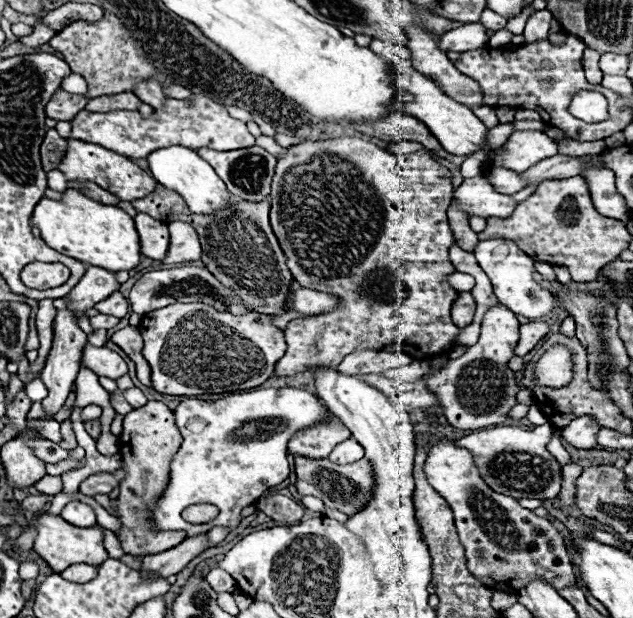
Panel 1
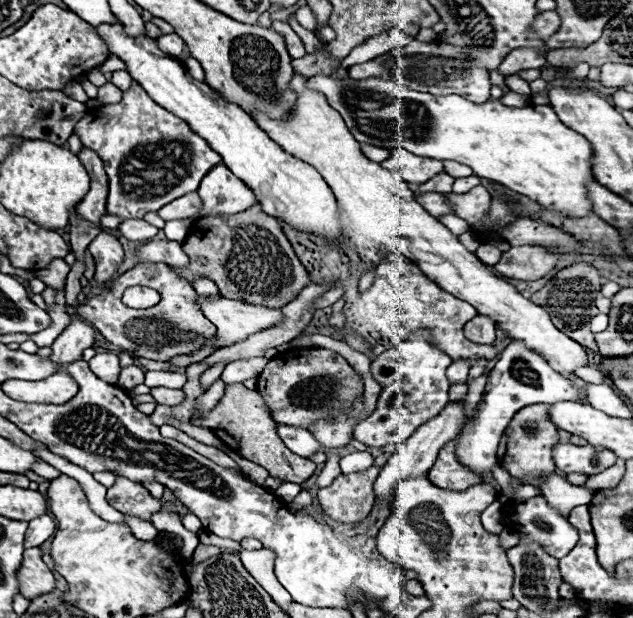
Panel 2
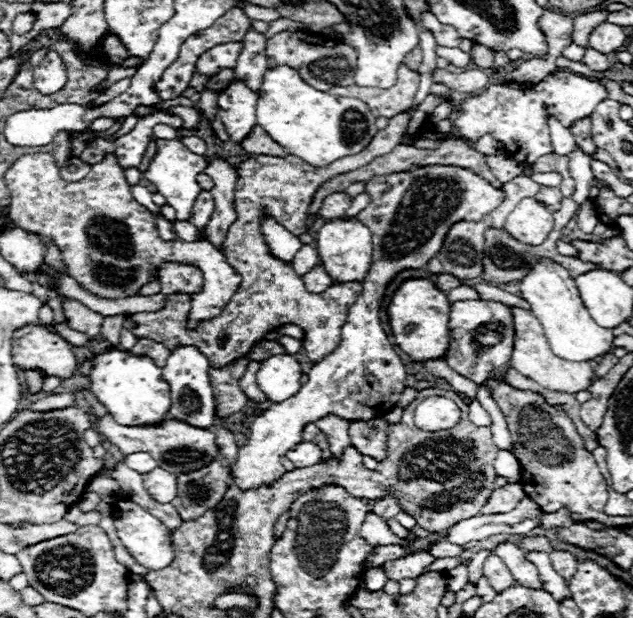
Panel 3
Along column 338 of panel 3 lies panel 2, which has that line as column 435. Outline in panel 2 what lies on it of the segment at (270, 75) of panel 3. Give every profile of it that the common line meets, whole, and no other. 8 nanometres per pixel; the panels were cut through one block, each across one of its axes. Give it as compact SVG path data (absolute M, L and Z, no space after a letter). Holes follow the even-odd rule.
M312 76L308 88L322 92L328 104L338 110L348 124L354 138L362 144L372 144L378 148L394 150L402 146L412 154L436 158L436 160L456 160L474 170L476 176L494 180L518 194L528 196L552 212L562 212L564 216L582 218L586 212L592 212L592 202L586 196L586 184L594 180L592 176L592 144L572 128L566 128L550 106L526 106L526 108L510 108L496 102L474 104L464 100L458 94L450 96L432 96L424 92L414 92L404 88L398 82L384 82L378 78L370 80L336 80L332 76Z

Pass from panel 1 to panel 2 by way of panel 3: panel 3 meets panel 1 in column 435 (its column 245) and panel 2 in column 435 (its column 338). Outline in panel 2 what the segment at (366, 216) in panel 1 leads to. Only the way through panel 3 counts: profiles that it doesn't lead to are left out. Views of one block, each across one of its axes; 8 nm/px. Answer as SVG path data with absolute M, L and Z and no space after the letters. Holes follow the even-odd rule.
M396 148L390 154L390 158L382 162L382 166L400 168L402 178L406 182L416 182L416 184L424 184L426 180L430 180L432 176L436 176L444 170L440 160L430 160L430 158L416 156L412 152L406 152L406 148ZM382 263L376 267L374 284L362 292L362 302L366 306L366 318L378 330L384 338L398 338L408 336L414 330L430 328L432 340L438 348L442 348L452 360L470 360L470 366L474 366L480 358L486 358L488 362L496 358L498 350L494 344L488 348L482 344L474 344L464 338L464 324L472 320L478 312L464 300L444 292L438 284L428 280L414 263Z

